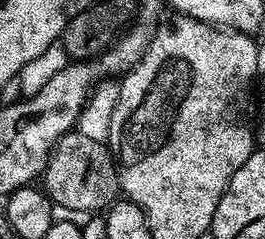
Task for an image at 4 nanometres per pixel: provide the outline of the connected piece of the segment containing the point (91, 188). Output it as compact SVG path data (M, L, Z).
M74 128L58 138L46 160L43 173L43 189L54 206L67 209L101 212L118 197L117 163L112 149L104 141L80 134Z

